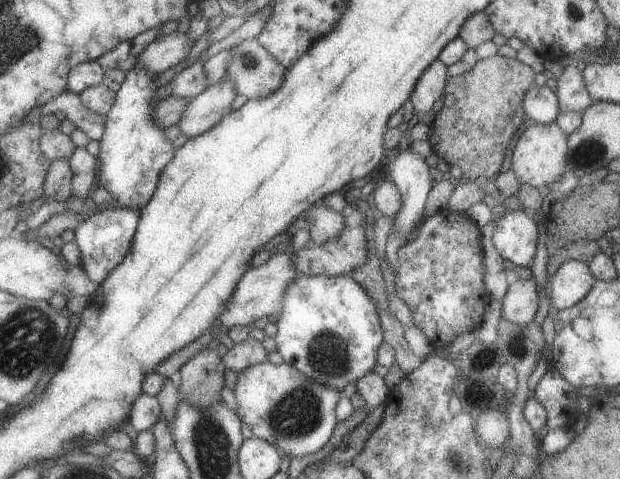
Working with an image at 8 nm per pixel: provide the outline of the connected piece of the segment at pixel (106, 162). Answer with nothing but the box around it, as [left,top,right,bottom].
[99,63,178,209]

